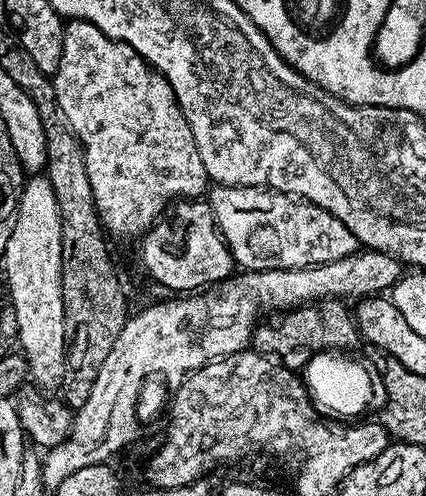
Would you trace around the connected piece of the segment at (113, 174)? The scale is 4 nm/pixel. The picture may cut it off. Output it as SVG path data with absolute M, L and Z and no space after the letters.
M88 20L67 21L64 30L64 41L62 42L62 62L58 66L58 70L54 73L54 83L56 86L56 97L58 98L58 106L62 106L62 114L66 114L66 122L70 122L72 133L78 137L80 143L84 145L84 157L86 158L86 174L90 178L90 190L94 194L94 202L96 203L96 211L100 214L100 223L103 231L109 237L121 236L122 239L128 240L131 236L135 238L143 237L144 233L161 219L160 211L164 208L167 200L171 202L179 201L181 198L199 197L200 191L205 191L204 186L209 185L208 172L202 166L202 158L198 154L198 146L194 142L194 134L190 130L190 126L186 122L186 118L182 114L182 110L176 101L174 90L170 86L170 82L161 72L157 72L151 64L141 58L134 49L123 40L115 40L106 34L102 34L102 30L98 30L98 26L94 26Z

